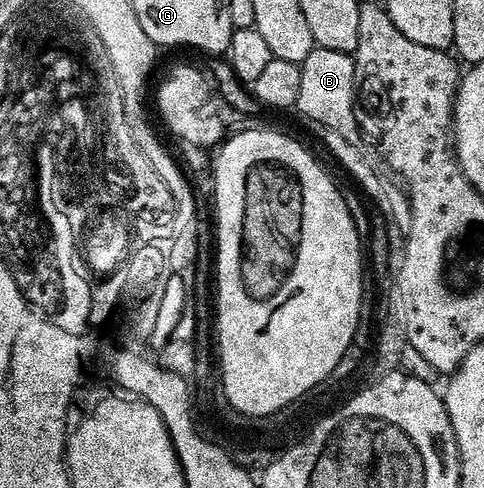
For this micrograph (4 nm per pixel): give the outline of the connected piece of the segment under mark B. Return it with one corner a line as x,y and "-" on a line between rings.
316,46
310,52
310,56
306,56
306,60
300,63
300,71
302,72
302,84
298,88
295,109
301,110
310,121
317,122
320,128
330,132
338,132
338,136
342,136
342,140
346,140
352,146
359,147
361,143
360,126
356,123
358,107
356,105
357,70
355,57
346,52
334,52
330,48

